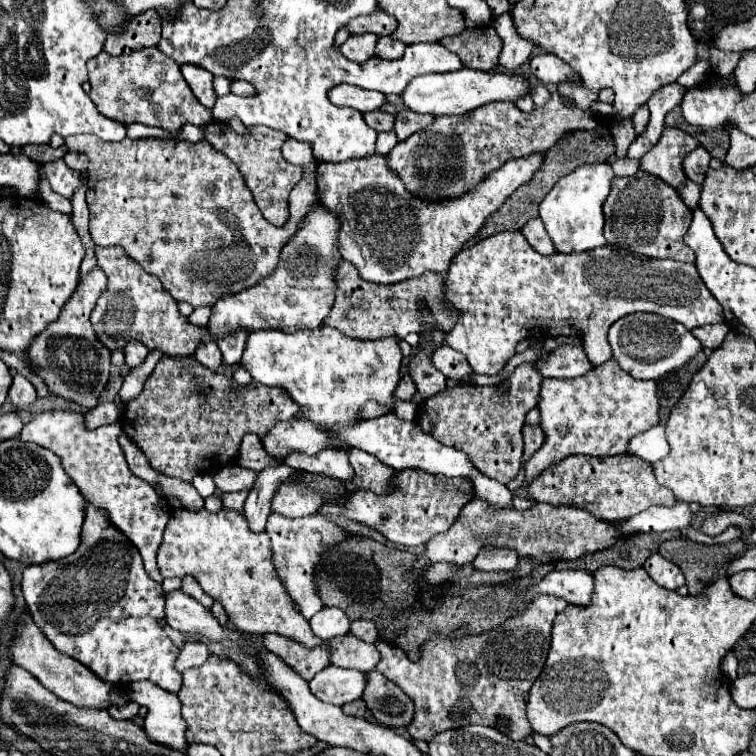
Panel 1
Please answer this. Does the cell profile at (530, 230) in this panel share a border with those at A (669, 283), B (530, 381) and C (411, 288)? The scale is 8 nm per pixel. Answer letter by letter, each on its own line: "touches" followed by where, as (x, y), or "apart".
A: touches (534, 248)
B: apart
C: apart

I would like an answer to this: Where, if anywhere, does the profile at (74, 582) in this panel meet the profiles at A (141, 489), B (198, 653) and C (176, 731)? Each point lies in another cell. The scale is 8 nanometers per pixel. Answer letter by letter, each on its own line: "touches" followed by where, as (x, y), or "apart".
A: touches (126, 539)
B: touches (174, 662)
C: touches (164, 689)

